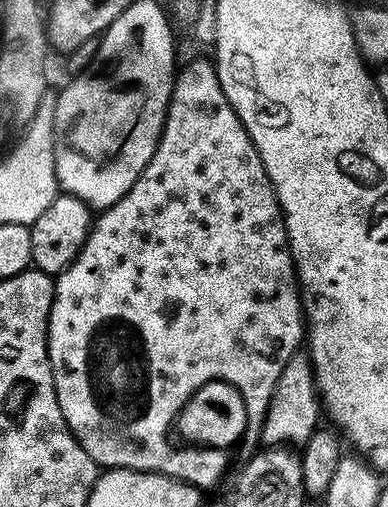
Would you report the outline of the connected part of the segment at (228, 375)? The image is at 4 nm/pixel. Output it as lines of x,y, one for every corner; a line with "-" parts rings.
211,60
192,61
186,69
179,70
159,145
149,165
144,168
134,187
130,187
130,191
118,199
118,203
103,210
93,220
92,230
80,254
59,273
55,282
56,294
48,316
48,358
52,364
52,378
56,384
62,415
90,459
94,459
97,466
105,470
136,469
139,473
164,473
188,485
195,485
201,491
214,488
228,473
229,450
209,447
175,449
168,445
168,421
175,422
193,393
208,381
225,381
236,387
245,400
248,412
247,436
259,438
272,392
278,383
278,375
282,375
282,367
286,367
286,363
305,340
306,318
296,279
296,267
292,263
292,253
288,250
288,232
282,220
280,205
276,201
276,193
266,175
262,159
256,155
246,127
222,91
215,64

